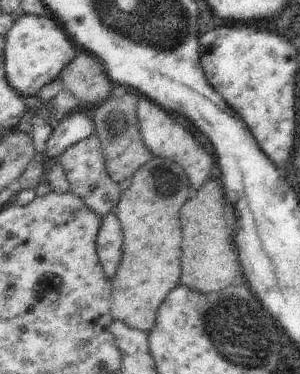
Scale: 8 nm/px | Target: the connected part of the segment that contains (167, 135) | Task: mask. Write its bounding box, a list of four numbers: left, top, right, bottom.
[137,96,215,197]

